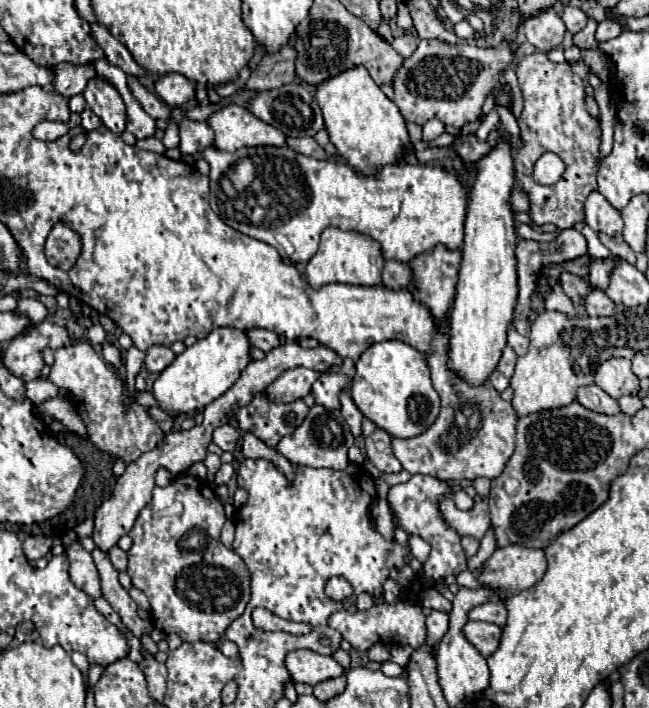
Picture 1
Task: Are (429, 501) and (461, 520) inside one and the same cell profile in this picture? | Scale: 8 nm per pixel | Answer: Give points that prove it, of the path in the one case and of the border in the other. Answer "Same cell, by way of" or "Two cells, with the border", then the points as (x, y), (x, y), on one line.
Two cells, with the border (451, 492), (441, 497), (439, 511), (444, 522), (462, 538)

